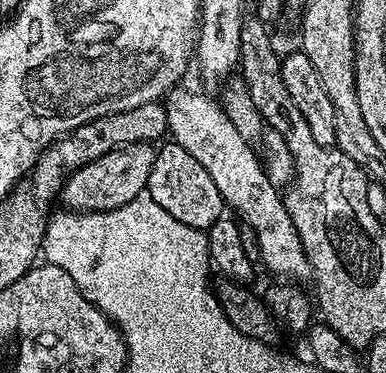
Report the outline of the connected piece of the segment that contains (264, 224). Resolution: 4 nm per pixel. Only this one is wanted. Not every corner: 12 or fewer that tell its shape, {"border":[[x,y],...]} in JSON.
{"border":[[197,91],[163,100],[172,142],[254,231],[277,277],[311,272],[250,140]]}

